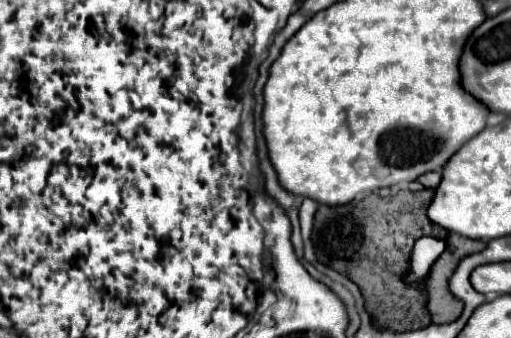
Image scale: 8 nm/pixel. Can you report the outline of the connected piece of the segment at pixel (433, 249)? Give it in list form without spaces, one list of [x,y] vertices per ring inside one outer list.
[[[423,236],[415,242],[412,251],[412,268],[410,268],[410,274],[406,276],[408,282],[416,282],[416,280],[422,280],[430,266],[438,260],[438,256],[444,252],[446,248],[446,242],[444,240]]]

